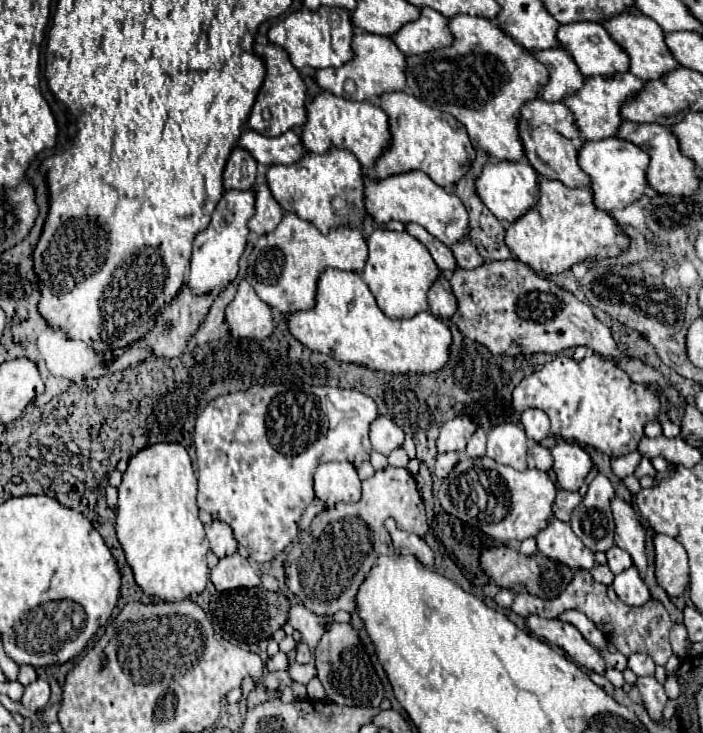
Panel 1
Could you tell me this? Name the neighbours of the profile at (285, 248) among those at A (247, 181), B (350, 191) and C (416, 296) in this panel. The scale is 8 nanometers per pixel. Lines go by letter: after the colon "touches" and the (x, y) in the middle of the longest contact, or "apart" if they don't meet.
A: apart
B: touches (314, 224)
C: touches (367, 253)

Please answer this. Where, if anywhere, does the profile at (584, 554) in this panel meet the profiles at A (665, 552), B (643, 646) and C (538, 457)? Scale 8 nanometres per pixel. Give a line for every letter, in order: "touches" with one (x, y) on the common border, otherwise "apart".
A: apart
B: touches (581, 569)
C: apart

